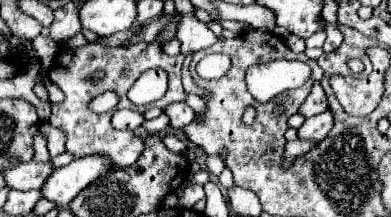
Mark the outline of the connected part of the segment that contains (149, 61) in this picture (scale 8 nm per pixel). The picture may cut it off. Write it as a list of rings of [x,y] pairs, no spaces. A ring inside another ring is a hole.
[[[137,43],[131,47],[107,47],[107,45],[83,45],[83,47],[63,47],[59,49],[53,65],[49,67],[49,79],[65,93],[65,99],[59,105],[51,107],[51,117],[49,123],[53,127],[61,127],[67,135],[67,151],[73,153],[75,157],[85,157],[85,155],[109,155],[117,167],[129,167],[135,163],[143,151],[141,137],[131,133],[131,131],[117,131],[111,127],[111,115],[114,112],[103,113],[103,115],[93,115],[87,111],[87,103],[107,91],[113,89],[119,93],[119,108],[133,109],[144,114],[150,107],[156,106],[160,109],[167,107],[173,101],[183,101],[185,99],[185,89],[181,85],[181,65],[183,65],[183,53],[171,57],[163,51],[161,43]],[[161,67],[169,73],[169,89],[165,97],[155,103],[146,106],[136,106],[127,99],[129,87],[139,79],[139,75],[147,69]],[[93,71],[103,71],[105,77],[101,81],[87,81],[87,77]]]

